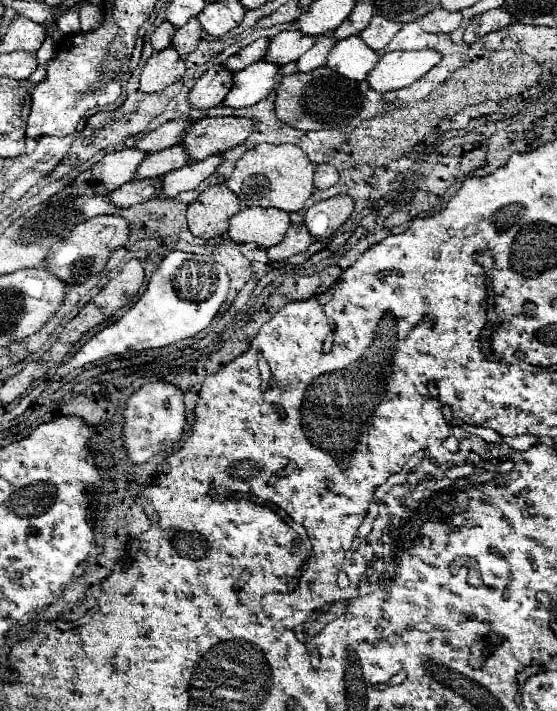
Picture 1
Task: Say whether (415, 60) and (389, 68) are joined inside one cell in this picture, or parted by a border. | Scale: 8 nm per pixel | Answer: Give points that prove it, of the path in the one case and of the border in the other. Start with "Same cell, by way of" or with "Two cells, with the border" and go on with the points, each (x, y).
Same cell, by way of (402, 66)

